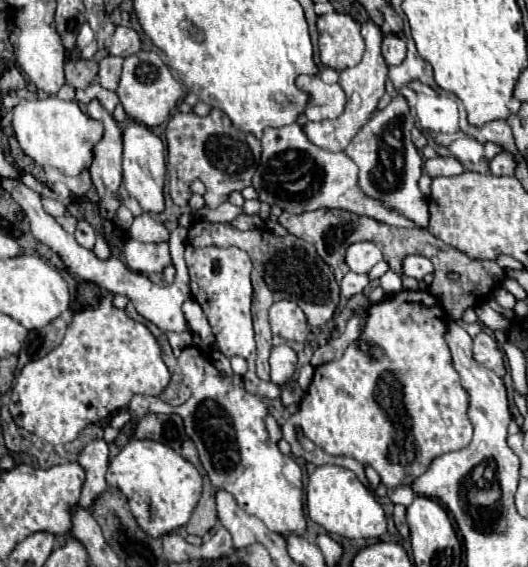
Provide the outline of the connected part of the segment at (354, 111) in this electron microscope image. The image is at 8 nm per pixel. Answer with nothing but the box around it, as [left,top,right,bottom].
[302,21,388,151]

